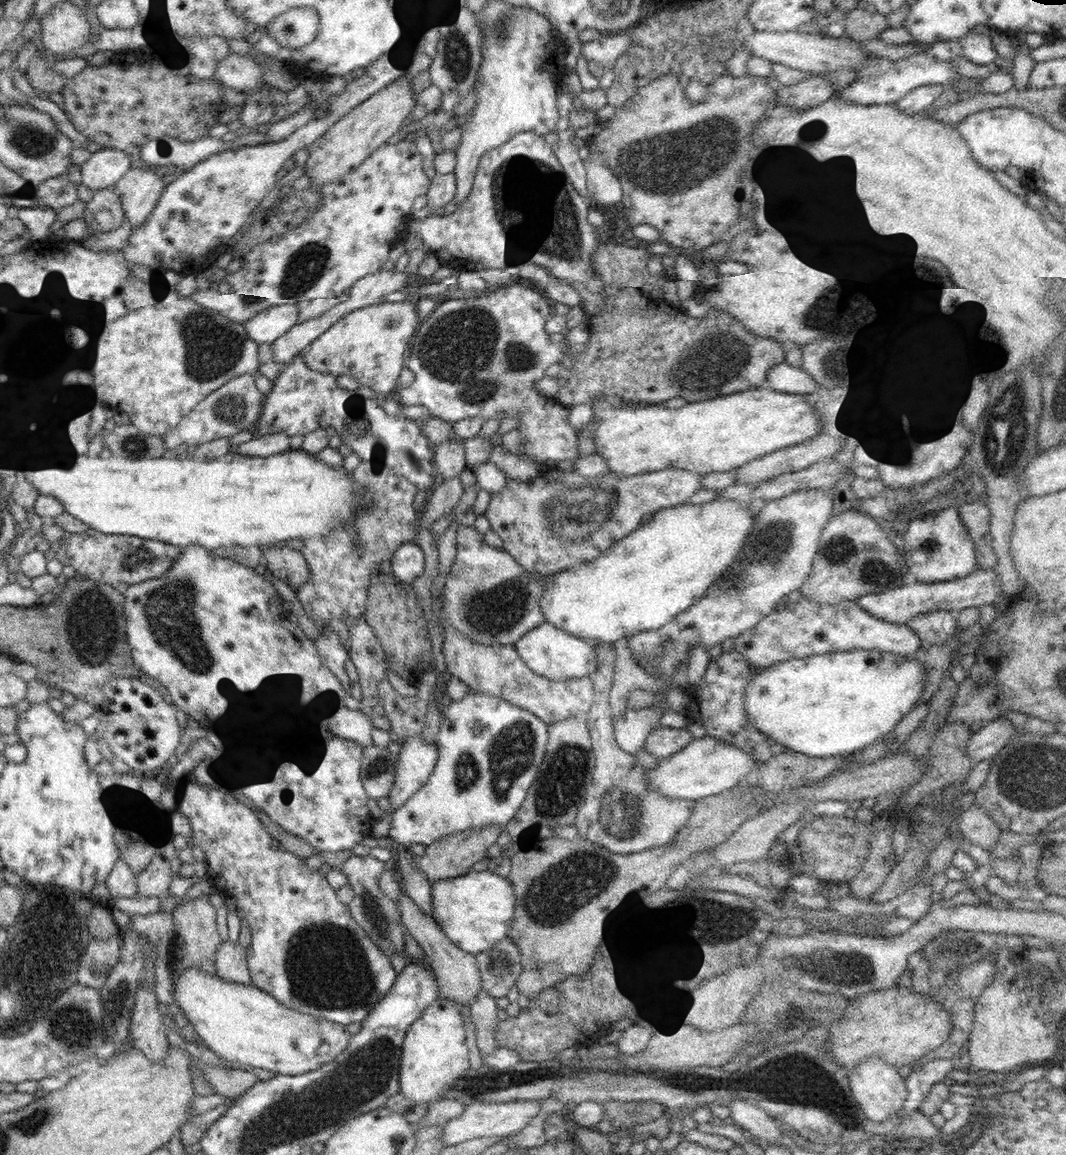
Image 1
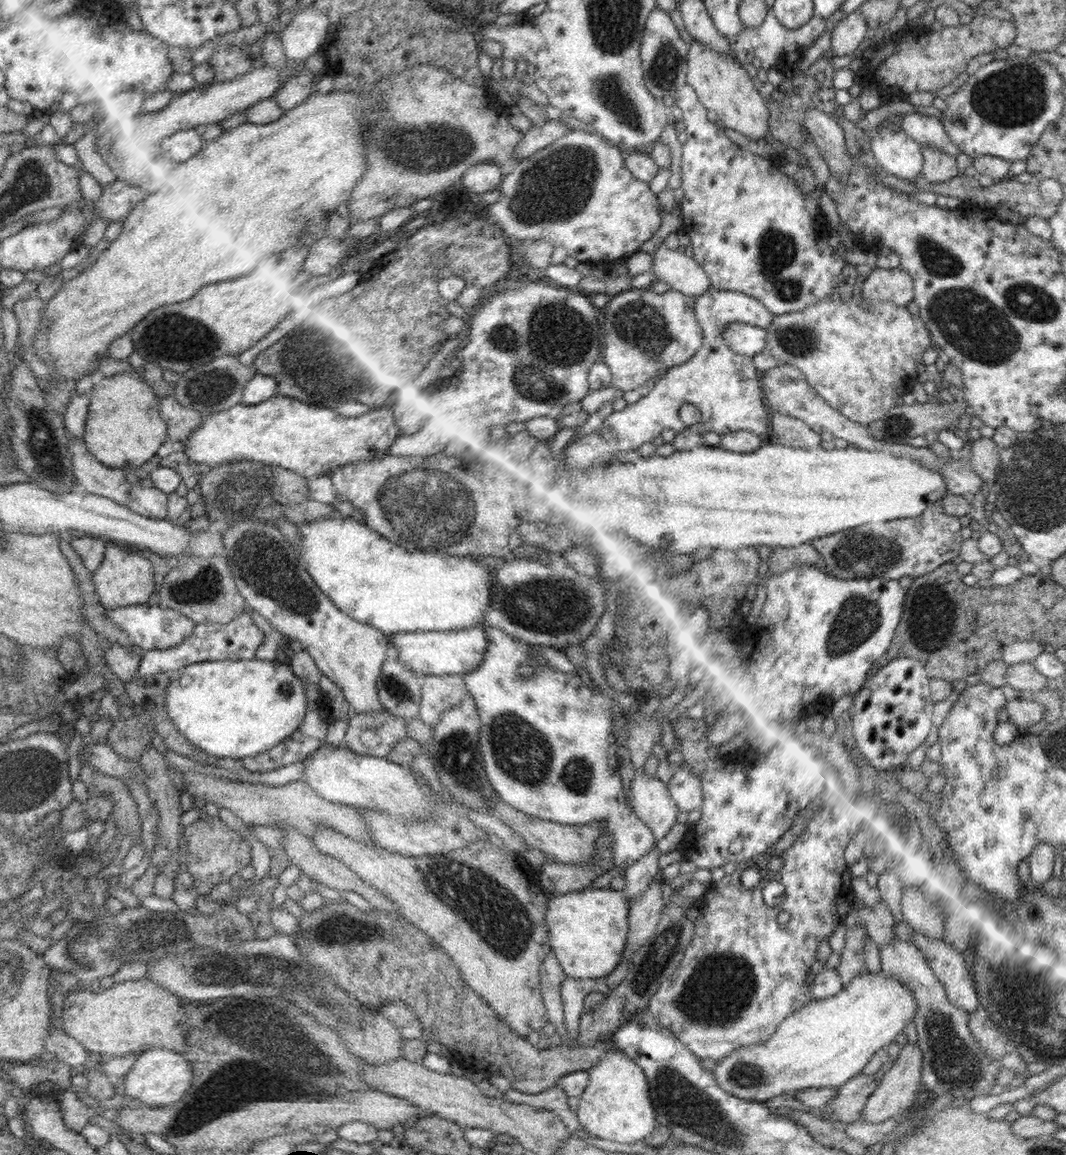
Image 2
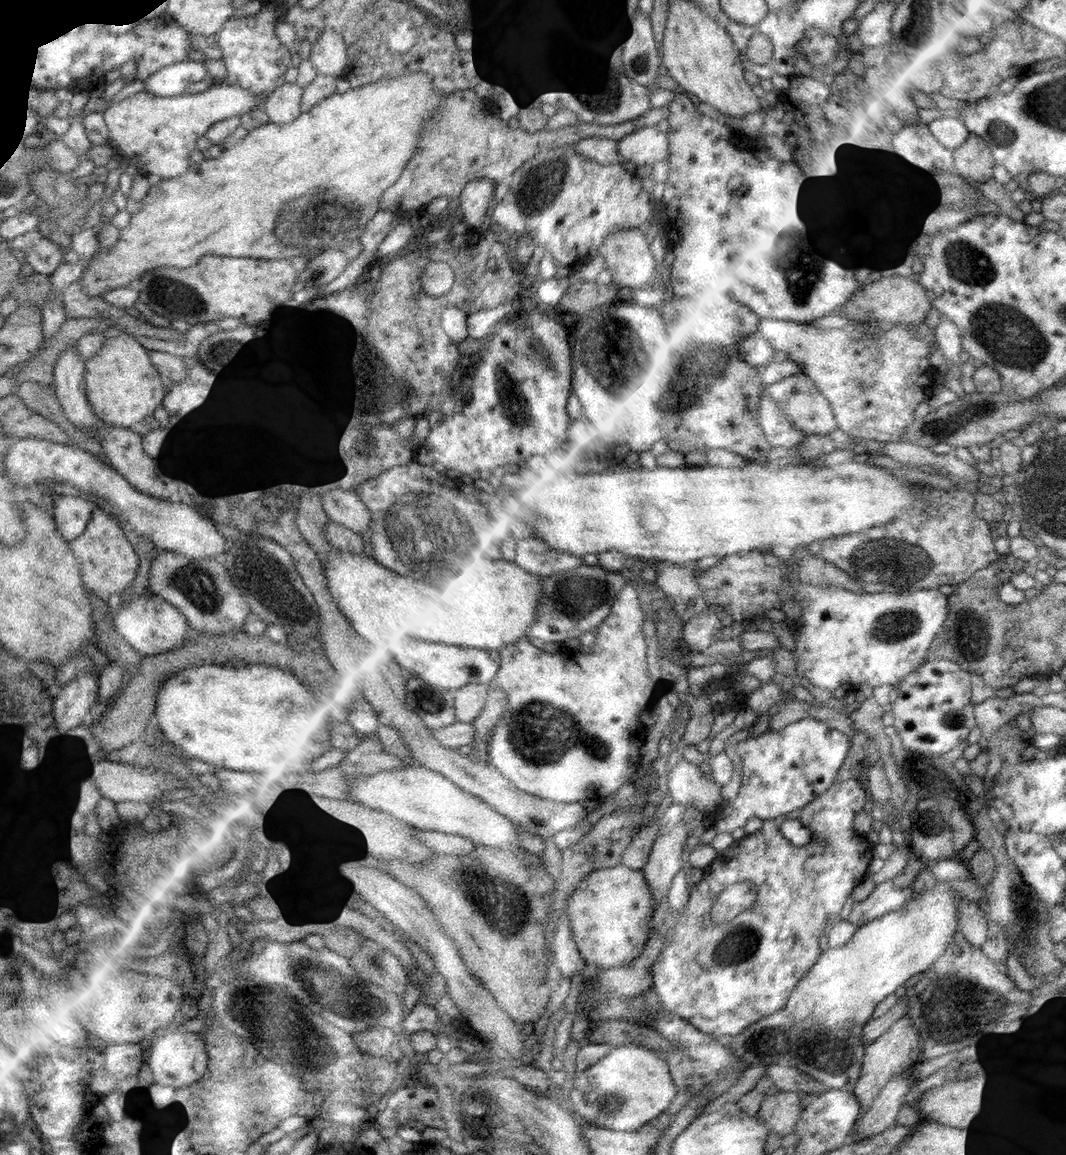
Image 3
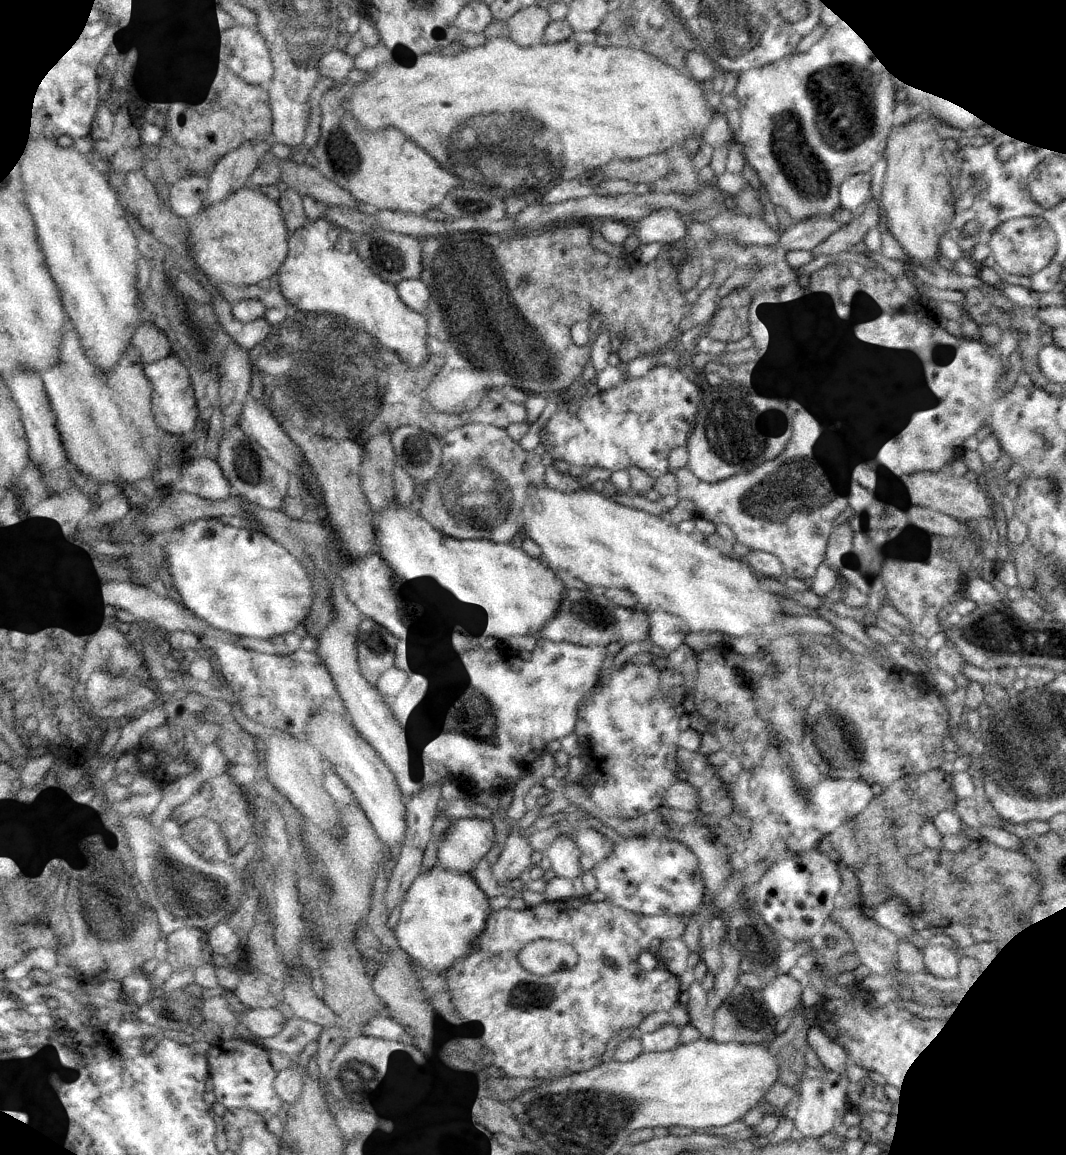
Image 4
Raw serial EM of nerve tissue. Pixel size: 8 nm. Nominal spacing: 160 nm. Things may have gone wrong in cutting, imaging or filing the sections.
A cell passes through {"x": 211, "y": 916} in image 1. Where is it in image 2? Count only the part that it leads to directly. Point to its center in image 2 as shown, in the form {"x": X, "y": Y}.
{"x": 852, "y": 959}

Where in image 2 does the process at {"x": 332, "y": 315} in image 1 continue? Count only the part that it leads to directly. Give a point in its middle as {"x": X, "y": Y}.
{"x": 743, "y": 340}

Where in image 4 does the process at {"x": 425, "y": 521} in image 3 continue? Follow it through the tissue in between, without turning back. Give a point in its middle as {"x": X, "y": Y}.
{"x": 480, "y": 489}

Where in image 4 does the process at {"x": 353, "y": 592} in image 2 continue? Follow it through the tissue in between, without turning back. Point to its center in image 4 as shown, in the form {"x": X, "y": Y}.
{"x": 488, "y": 588}

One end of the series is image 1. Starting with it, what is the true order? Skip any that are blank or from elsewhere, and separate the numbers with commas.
1, 2, 3, 4

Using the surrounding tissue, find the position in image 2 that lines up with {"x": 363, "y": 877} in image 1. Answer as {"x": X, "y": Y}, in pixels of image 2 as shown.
{"x": 686, "y": 898}

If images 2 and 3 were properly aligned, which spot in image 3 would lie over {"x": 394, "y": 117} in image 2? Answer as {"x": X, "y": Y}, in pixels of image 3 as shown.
{"x": 401, "y": 124}

